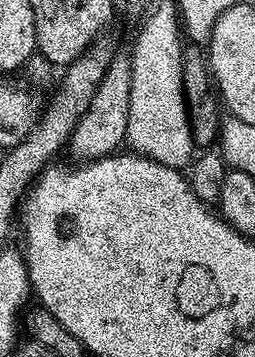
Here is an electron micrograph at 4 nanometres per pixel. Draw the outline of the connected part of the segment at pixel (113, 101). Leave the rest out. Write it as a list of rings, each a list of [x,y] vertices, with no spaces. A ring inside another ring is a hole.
[[[113,54],[110,65],[106,69],[106,77],[102,77],[102,85],[94,89],[94,97],[90,97],[90,105],[86,113],[78,121],[74,133],[68,139],[67,154],[72,154],[76,161],[104,159],[107,155],[115,155],[125,146],[128,134],[128,114],[130,113],[130,81],[132,80],[132,60],[127,54]]]

